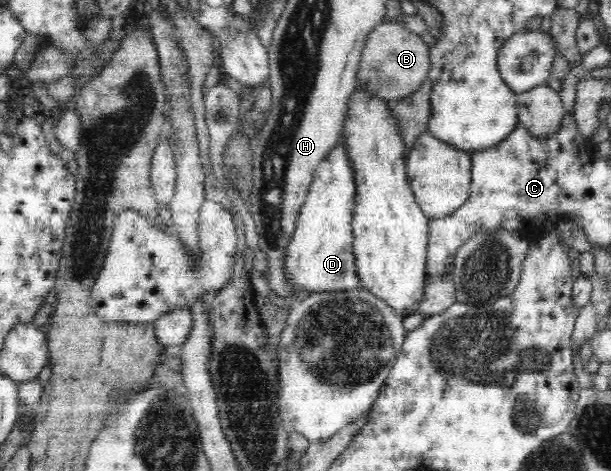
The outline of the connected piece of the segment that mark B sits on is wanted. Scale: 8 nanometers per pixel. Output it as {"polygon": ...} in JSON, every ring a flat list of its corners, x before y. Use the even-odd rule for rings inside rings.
{"polygon":[[385,20,368,34,356,73,356,86,384,101,395,103,416,92,427,80,431,64,430,49,420,36,404,29,399,22]]}

